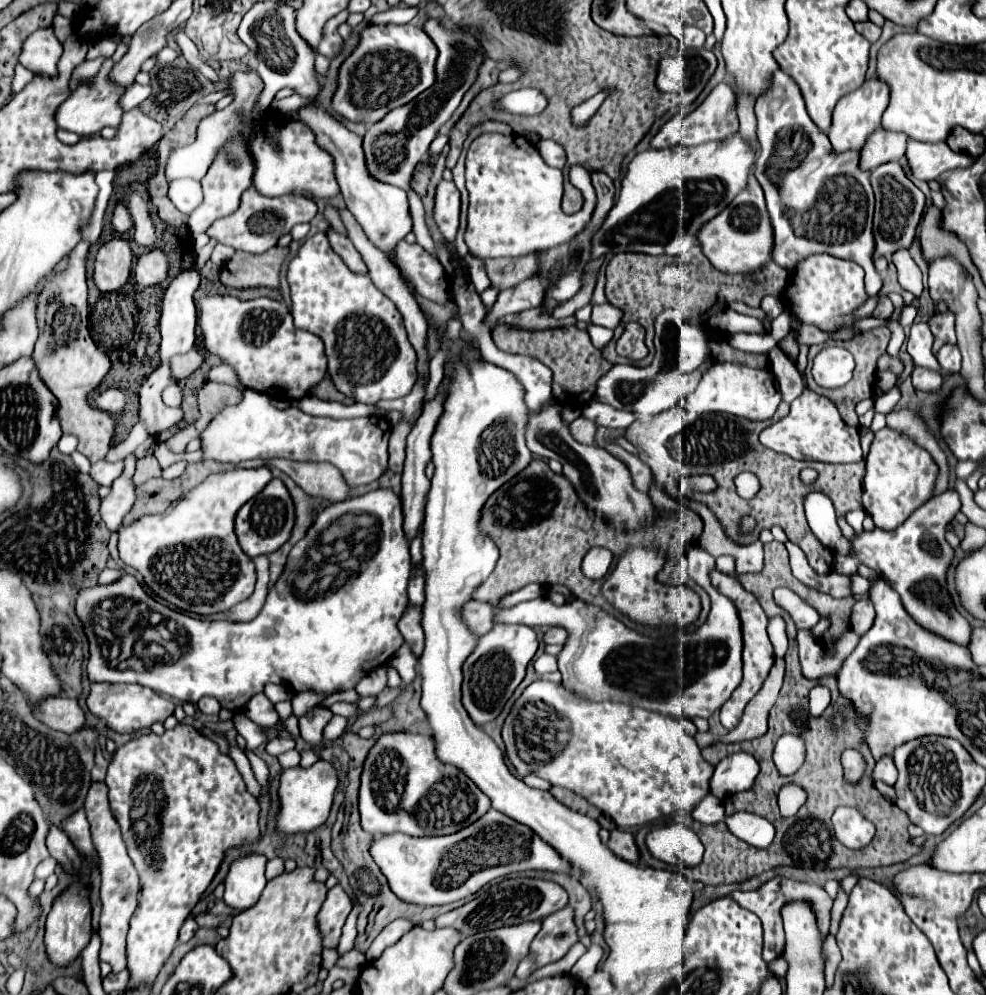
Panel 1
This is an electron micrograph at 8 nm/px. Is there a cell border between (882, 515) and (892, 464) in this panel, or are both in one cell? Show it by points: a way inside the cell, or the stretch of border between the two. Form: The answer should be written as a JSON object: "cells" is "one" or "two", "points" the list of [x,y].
{"cells":"one","points":[[890,490]]}

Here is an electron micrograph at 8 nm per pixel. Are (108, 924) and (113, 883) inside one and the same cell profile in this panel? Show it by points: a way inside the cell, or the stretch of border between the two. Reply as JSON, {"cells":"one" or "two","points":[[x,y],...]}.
{"cells":"one","points":[[105,896]]}

